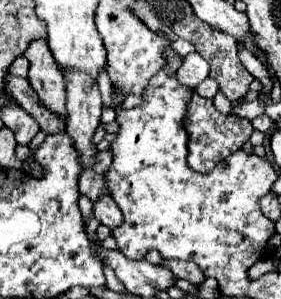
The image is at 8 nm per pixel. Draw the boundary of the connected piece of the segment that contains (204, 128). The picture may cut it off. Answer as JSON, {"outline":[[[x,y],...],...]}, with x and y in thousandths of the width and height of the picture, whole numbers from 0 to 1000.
{"outline":[[[705,311],[683,318],[676,358],[669,358],[669,391],[662,391],[662,438],[676,452],[669,472],[669,552],[705,572],[705,579],[740,579],[762,565],[790,532],[804,532],[826,505],[847,505],[868,472],[890,465],[897,452],[897,411],[883,398],[840,391],[840,385],[790,385],[762,365],[754,331],[726,331]]]}

